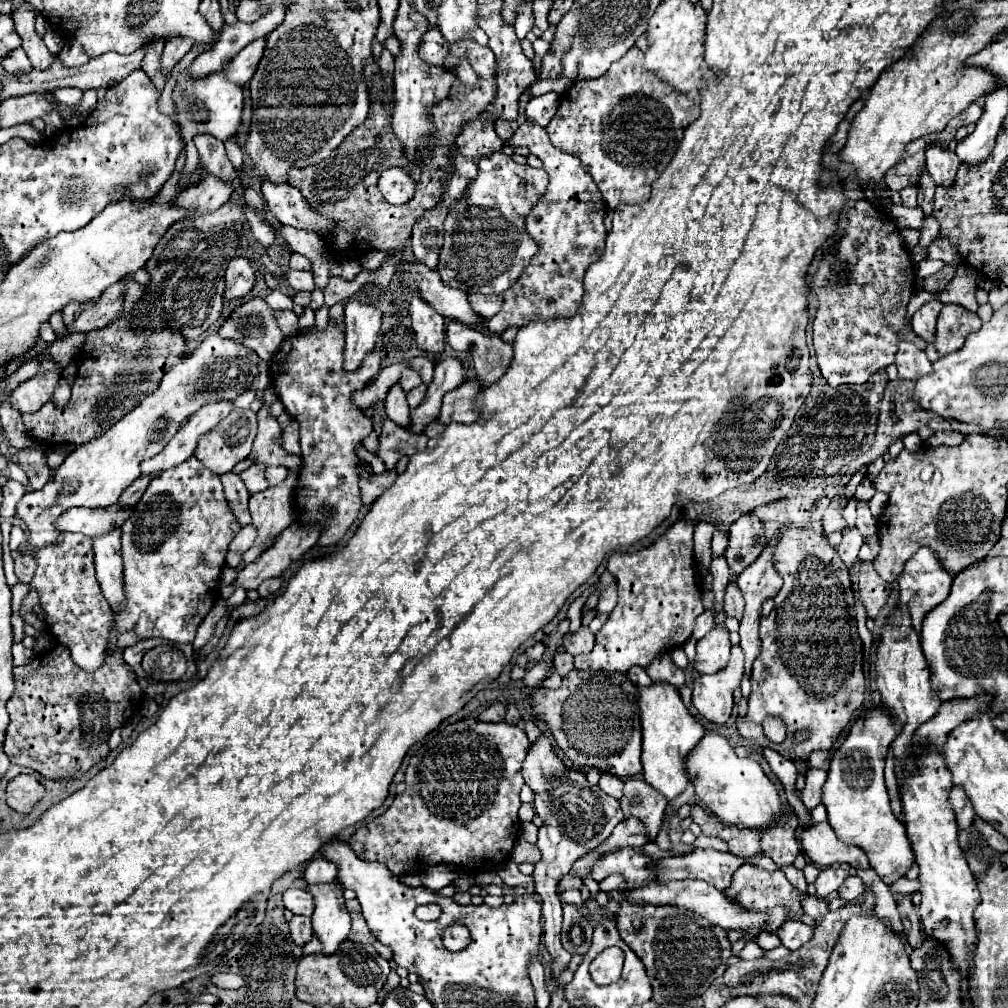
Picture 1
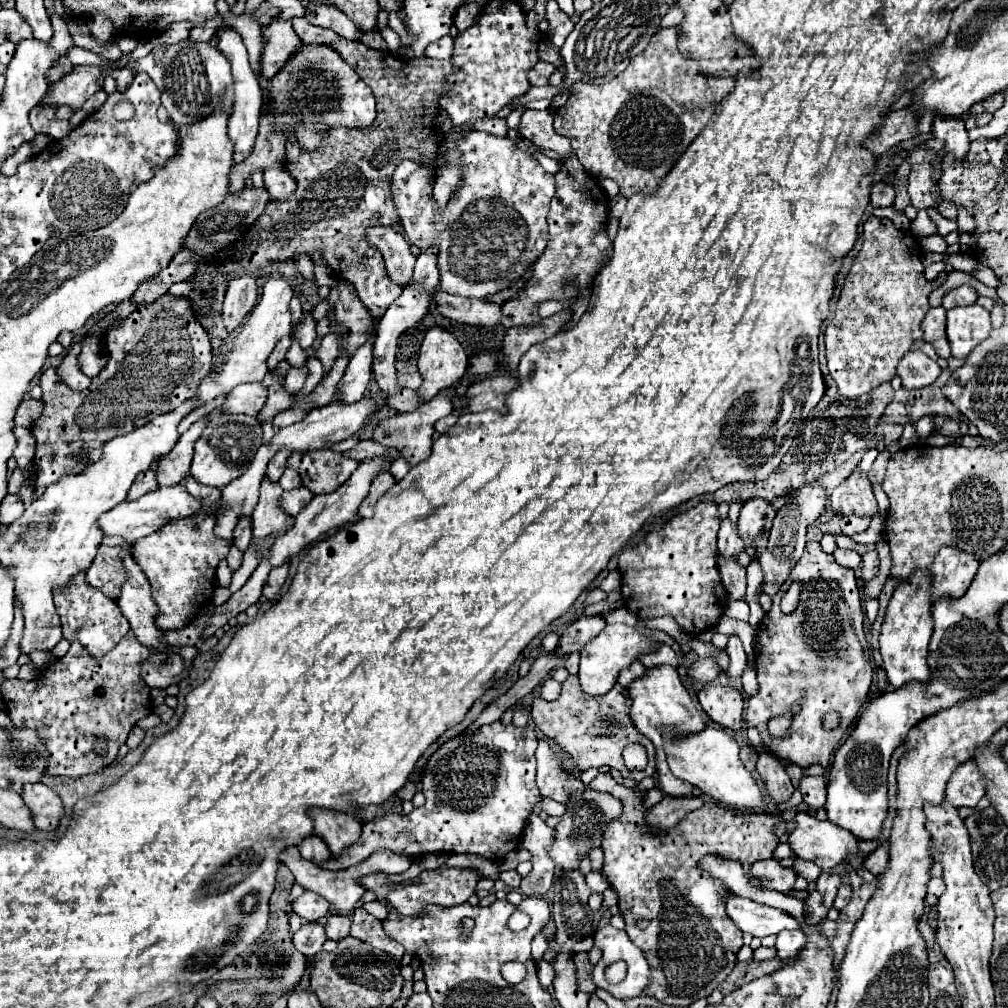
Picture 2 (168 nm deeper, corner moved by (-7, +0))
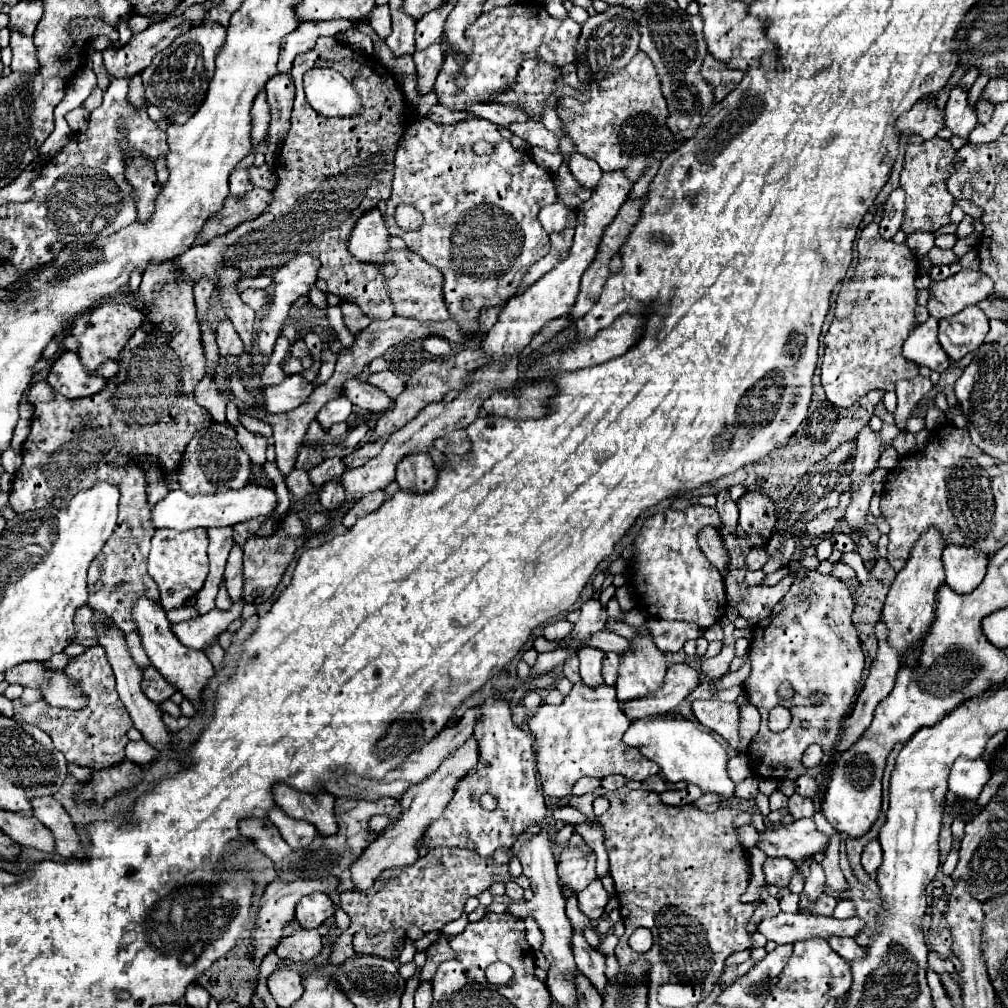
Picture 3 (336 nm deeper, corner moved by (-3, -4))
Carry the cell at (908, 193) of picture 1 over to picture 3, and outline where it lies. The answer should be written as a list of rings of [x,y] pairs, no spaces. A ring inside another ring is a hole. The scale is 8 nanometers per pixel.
[[[911,136],[905,152],[905,164],[901,172],[901,188],[905,190],[905,216],[901,230],[905,234],[913,232],[935,232],[941,226],[951,224],[949,212],[955,204],[953,196],[947,190],[947,178],[953,170],[957,150],[951,146],[949,140],[931,138],[923,140],[919,136]]]

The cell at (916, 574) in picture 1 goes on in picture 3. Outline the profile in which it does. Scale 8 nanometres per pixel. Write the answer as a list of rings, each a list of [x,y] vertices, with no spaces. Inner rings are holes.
[[[947,546],[943,550],[943,564],[947,584],[959,592],[973,592],[985,578],[989,556],[983,550],[971,550],[971,546]]]

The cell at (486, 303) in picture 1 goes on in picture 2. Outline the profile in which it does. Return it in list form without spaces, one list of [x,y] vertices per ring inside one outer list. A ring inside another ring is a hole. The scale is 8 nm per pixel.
[[[439,290],[435,294],[435,308],[439,314],[469,326],[487,326],[495,328],[501,324],[503,314],[501,306],[489,300],[477,300],[477,298],[465,298],[465,296],[451,296]]]

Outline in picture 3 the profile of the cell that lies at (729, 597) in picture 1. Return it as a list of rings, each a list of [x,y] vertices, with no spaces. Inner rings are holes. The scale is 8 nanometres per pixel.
[[[705,526],[699,532],[697,542],[699,542],[699,548],[703,550],[703,554],[707,556],[707,560],[711,560],[715,564],[715,568],[725,576],[727,574],[727,562],[729,562],[729,558],[727,558],[727,550],[723,546],[723,540],[721,540],[717,528]]]

